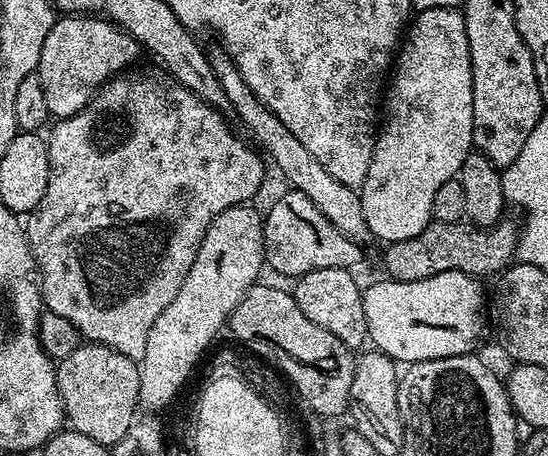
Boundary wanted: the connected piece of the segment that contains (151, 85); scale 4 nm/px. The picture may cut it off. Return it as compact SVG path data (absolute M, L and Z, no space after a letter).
M131 70L129 73L115 75L99 87L84 110L71 115L69 119L58 119L55 127L49 128L48 189L44 189L40 205L36 205L36 209L30 212L24 223L26 239L30 243L30 251L34 254L34 264L38 266L45 310L60 313L60 317L72 321L83 340L99 343L108 349L116 349L116 353L124 353L124 357L135 361L141 360L144 349L148 346L148 329L152 329L156 317L160 317L160 313L164 313L164 309L172 305L172 297L180 293L180 285L184 285L184 277L188 277L188 269L192 269L192 261L196 261L196 253L200 249L200 241L204 241L204 233L208 233L208 225L212 225L212 221L217 215L224 213L224 209L249 204L253 200L250 198L261 189L262 182L266 179L267 167L263 156L226 124L227 116L223 112L216 110L196 93L171 79L165 70L157 70Z

